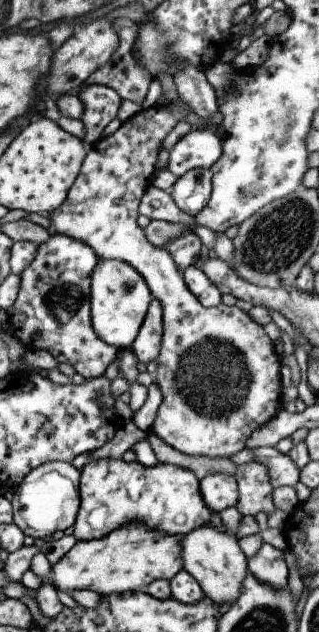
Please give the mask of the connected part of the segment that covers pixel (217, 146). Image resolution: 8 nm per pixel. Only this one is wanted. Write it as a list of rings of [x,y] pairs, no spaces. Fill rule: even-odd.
[[[191,129],[168,150],[165,169],[174,177],[191,169],[209,169],[220,157],[221,141],[210,130]]]

